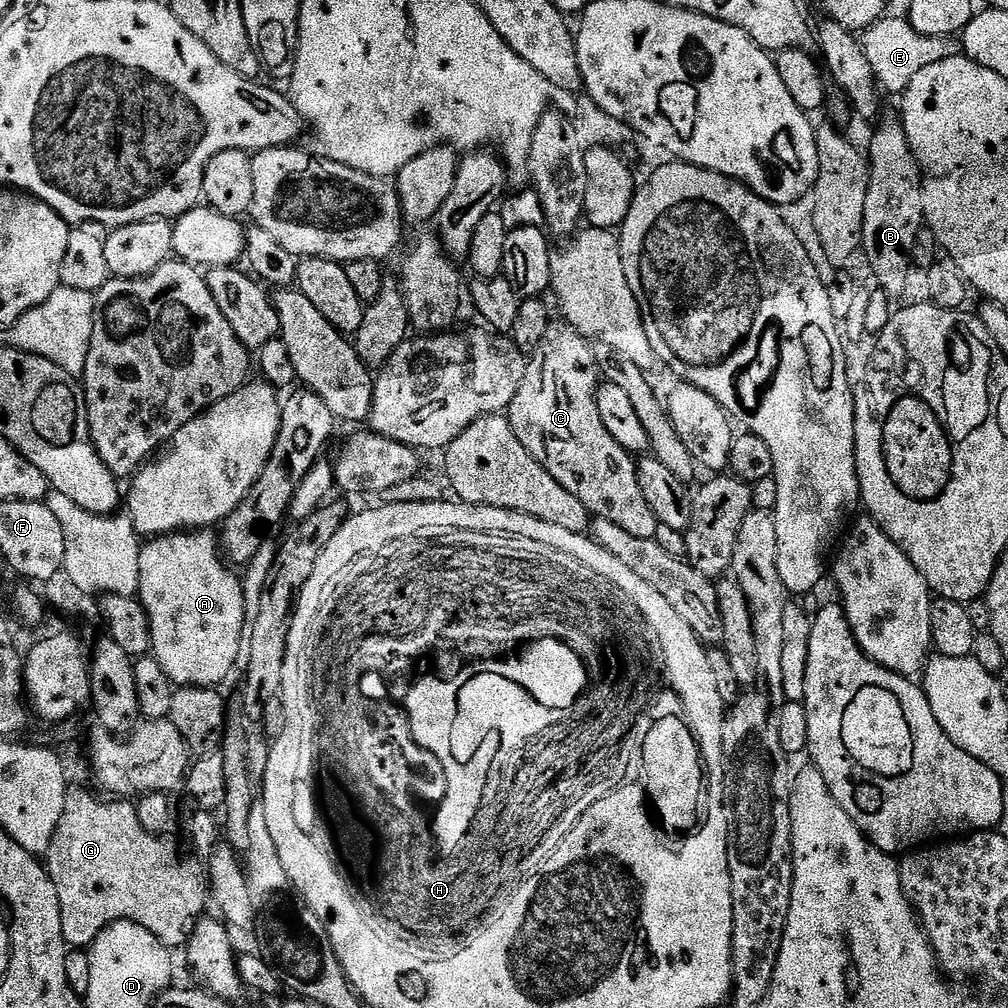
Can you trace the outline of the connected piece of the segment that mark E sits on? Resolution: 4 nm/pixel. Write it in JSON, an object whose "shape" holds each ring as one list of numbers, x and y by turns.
{"shape":[[883,17,871,28,867,29,860,38,864,53,874,70,877,83,890,92,904,93,936,62,941,63,948,57,948,48,945,41,919,35,912,25,903,17]]}

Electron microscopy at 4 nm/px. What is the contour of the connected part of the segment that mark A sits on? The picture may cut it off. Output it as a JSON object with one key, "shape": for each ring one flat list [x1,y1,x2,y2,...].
{"shape":[[192,530,187,534,169,534,164,537,152,538,140,549,140,591,138,601,148,616,149,634,151,636,150,652,157,664,160,664,164,671,165,678,169,685,177,689,215,689,228,675,236,668,236,659,241,659,244,626,244,586,241,577,231,576,224,569,225,561,222,559,221,549,218,547,217,537,208,530]]}

